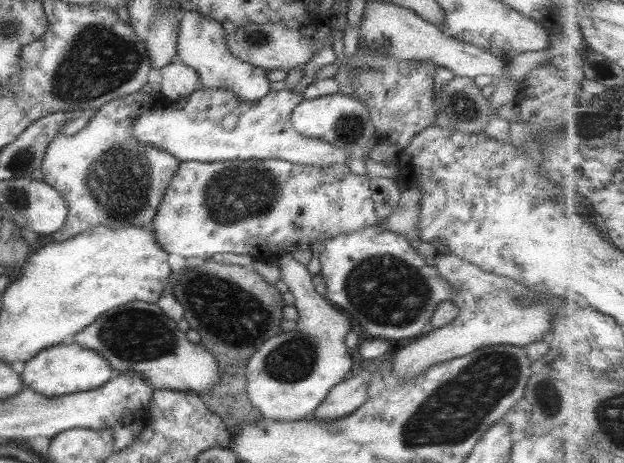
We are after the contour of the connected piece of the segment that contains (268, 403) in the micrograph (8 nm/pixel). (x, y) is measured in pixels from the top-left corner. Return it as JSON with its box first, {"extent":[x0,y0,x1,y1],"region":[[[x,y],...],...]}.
{"extent":[245,252,351,422],"region":[[[287,252],[277,254],[273,262],[279,268],[281,283],[293,297],[292,305],[297,311],[297,336],[275,335],[259,345],[245,366],[245,393],[251,406],[258,410],[263,419],[293,422],[311,415],[327,392],[347,378],[351,358],[344,338],[351,331],[351,326],[344,314],[315,293],[312,276],[305,264],[299,264]]]}

